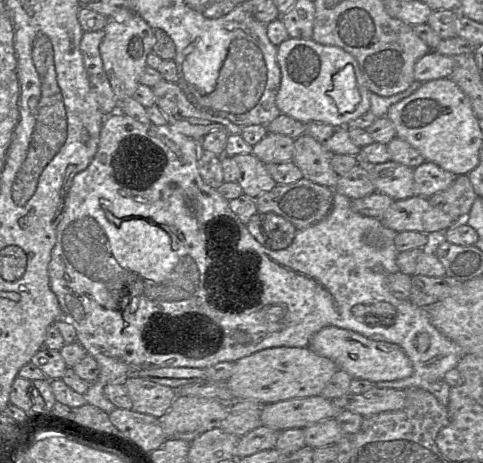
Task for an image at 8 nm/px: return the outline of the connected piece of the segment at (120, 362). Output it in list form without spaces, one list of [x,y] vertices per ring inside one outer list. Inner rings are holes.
[[[116,111],[106,116],[99,137],[96,154],[88,167],[76,174],[72,180],[67,194],[66,204],[62,216],[57,225],[56,243],[52,249],[51,259],[48,265],[49,285],[59,302],[61,314],[76,330],[76,341],[79,342],[88,355],[91,355],[98,363],[100,373],[94,382],[88,382],[89,388],[84,395],[86,403],[93,405],[108,415],[116,407],[104,395],[104,388],[112,382],[123,382],[132,377],[133,373],[142,370],[152,370],[168,367],[188,367],[206,369],[219,362],[236,362],[237,360],[249,356],[258,351],[274,347],[308,347],[311,338],[319,330],[327,326],[336,326],[342,329],[352,330],[369,339],[375,341],[386,341],[399,345],[409,357],[413,374],[405,379],[396,381],[374,382],[379,389],[408,389],[411,387],[421,388],[433,394],[438,401],[448,406],[451,387],[445,381],[445,374],[456,368],[460,359],[467,353],[461,346],[447,338],[431,321],[427,308],[418,307],[409,300],[396,298],[389,290],[387,277],[390,274],[399,272],[397,265],[398,251],[394,239],[398,234],[396,231],[383,225],[379,218],[361,215],[351,207],[351,199],[347,196],[334,192],[333,205],[328,215],[318,223],[297,231],[291,245],[282,250],[271,250],[261,245],[248,231],[242,222],[234,223],[228,217],[229,201],[222,197],[219,192],[206,184],[198,169],[200,156],[200,141],[194,140],[181,134],[167,125],[155,125],[152,122],[143,124],[130,116]],[[217,226],[217,234],[221,234],[221,239],[216,239],[212,243],[213,228]],[[366,232],[378,232],[380,238],[384,240],[383,247],[373,247],[366,244]],[[230,233],[235,238],[236,233],[239,239],[236,248],[239,252],[257,254],[259,257],[258,275],[239,275],[239,264],[230,264]],[[152,275],[158,275],[159,282],[151,281]],[[384,301],[393,305],[397,310],[396,321],[391,326],[371,326],[365,323],[363,318],[356,317],[352,308],[357,304],[369,304]],[[420,333],[427,333],[430,345],[426,351],[419,351],[416,346],[416,337]]]

